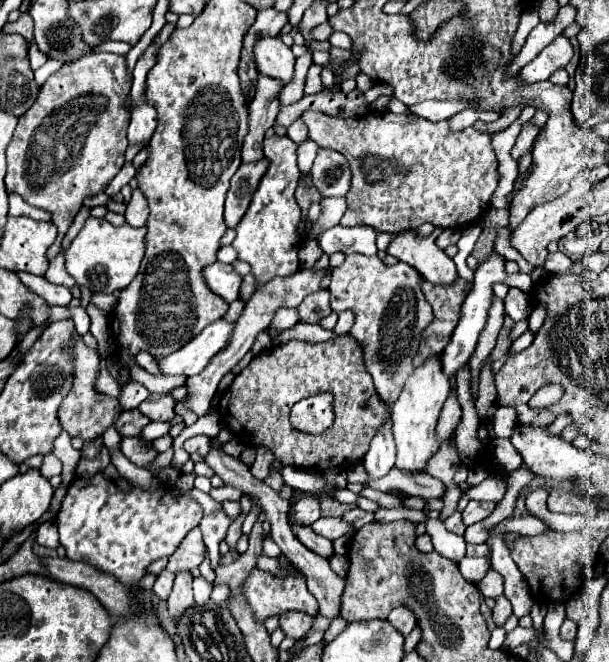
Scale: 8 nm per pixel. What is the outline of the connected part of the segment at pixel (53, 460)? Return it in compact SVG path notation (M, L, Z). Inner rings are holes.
M48 454L48 456L44 456L44 464L40 466L40 472L42 472L42 476L52 478L62 472L62 462L54 454Z

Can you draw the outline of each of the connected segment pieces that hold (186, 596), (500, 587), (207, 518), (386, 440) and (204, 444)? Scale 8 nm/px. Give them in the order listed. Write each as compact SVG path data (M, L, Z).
M178 572L176 580L174 580L174 588L168 596L168 612L170 618L174 622L178 622L180 614L184 614L184 610L194 606L194 598L192 598L192 574L190 572Z
M490 568L488 574L480 580L478 588L486 598L498 598L504 594L504 578L494 568Z
M190 488L186 494L192 496L204 510L204 518L200 522L200 530L202 530L202 536L204 536L204 544L210 550L210 562L213 570L215 570L220 565L218 544L224 540L226 530L232 524L232 520L224 514L222 504L214 502L208 494L204 494L204 492L196 490L196 488Z
M392 418L376 432L376 438L370 442L370 450L364 456L364 466L372 478L382 478L394 466L396 460L396 442L392 438Z
M200 434L200 436L194 436L194 438L188 438L186 442L184 442L184 450L188 452L188 454L200 454L200 456L206 456L208 454L208 450L210 450L210 438L208 436L204 436L204 434Z

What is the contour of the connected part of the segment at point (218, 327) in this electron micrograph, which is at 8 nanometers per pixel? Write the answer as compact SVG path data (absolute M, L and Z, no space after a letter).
M224 320L212 322L196 338L192 338L186 346L182 346L180 350L176 350L164 358L158 358L156 364L158 364L160 372L164 376L168 376L168 374L184 374L184 376L192 374L194 376L194 374L202 372L204 366L210 362L210 358L226 346L232 326L234 324L224 322Z

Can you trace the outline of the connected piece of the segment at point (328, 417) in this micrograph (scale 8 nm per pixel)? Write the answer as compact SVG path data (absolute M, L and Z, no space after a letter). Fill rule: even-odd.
M332 394L308 396L294 404L290 422L294 428L308 434L322 434L334 422L334 398Z

